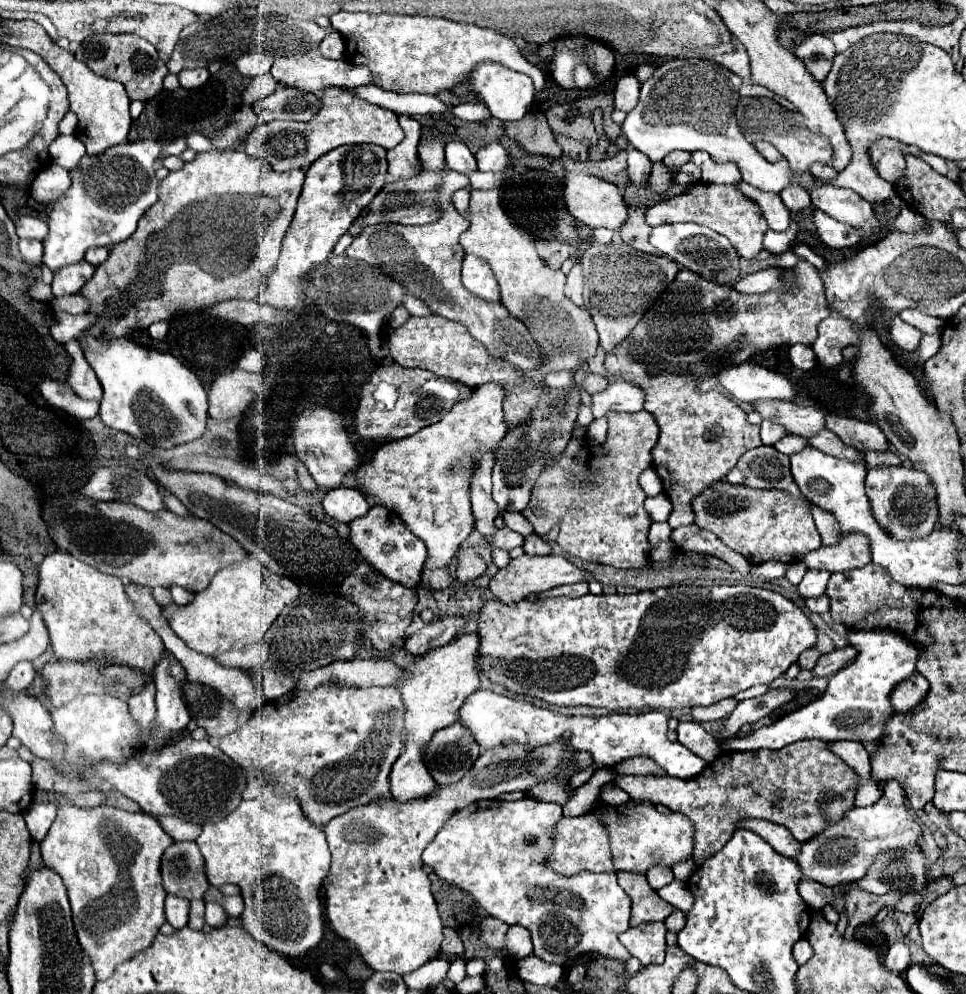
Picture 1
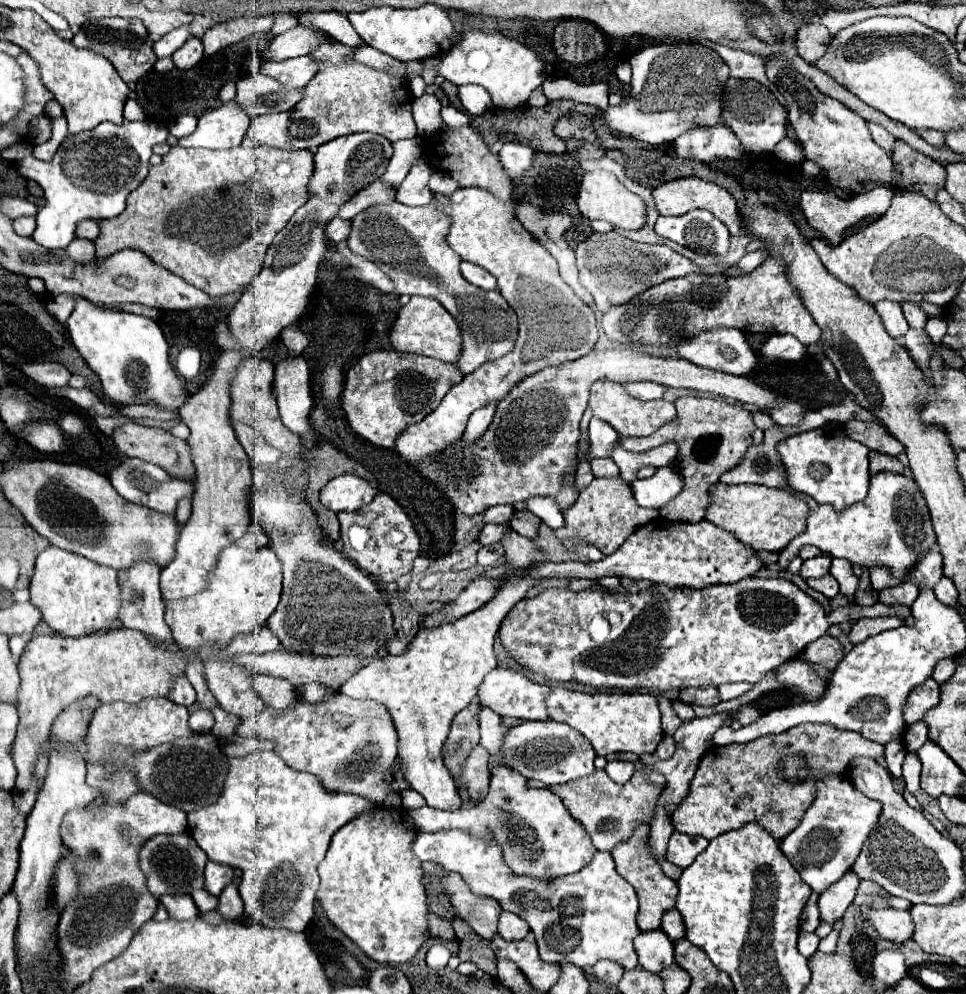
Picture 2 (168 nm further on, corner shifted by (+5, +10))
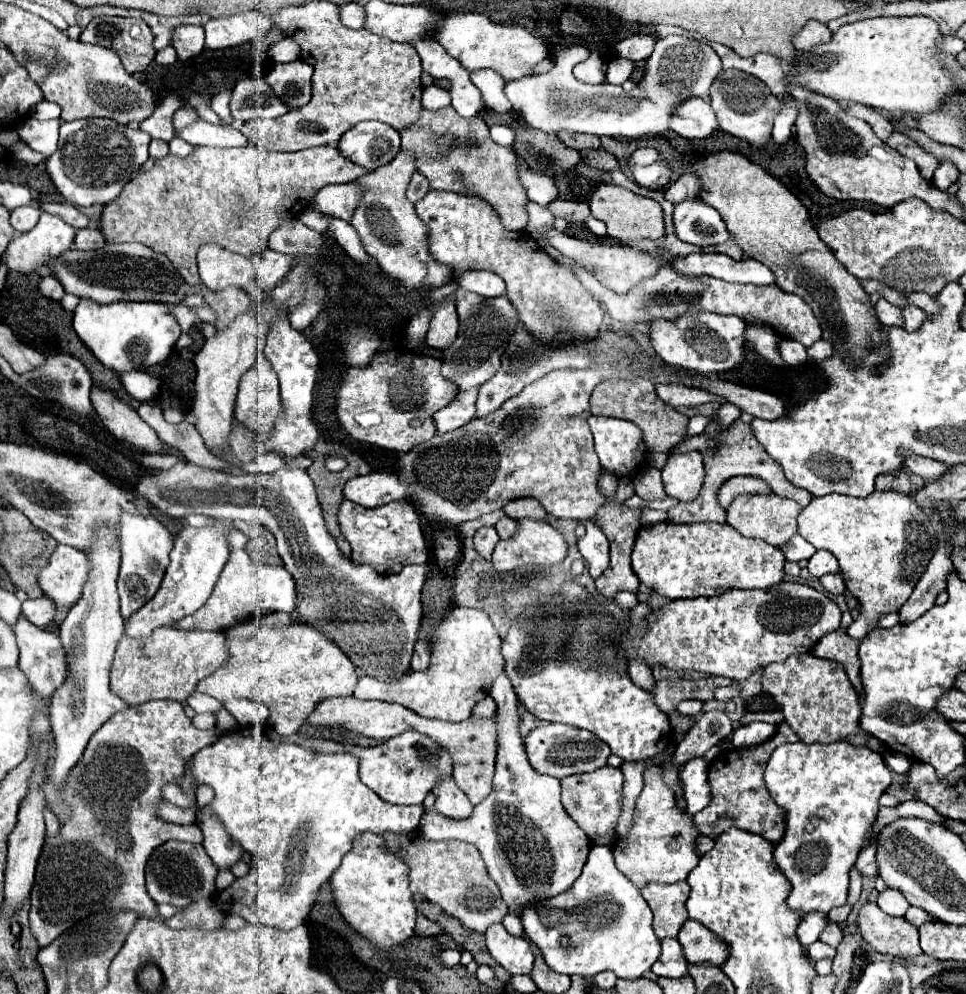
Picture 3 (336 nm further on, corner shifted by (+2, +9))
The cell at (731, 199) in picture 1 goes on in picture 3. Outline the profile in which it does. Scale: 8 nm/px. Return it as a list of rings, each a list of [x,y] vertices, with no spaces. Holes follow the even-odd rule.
[[[685,173],[675,183],[671,183],[669,189],[665,189],[665,197],[673,205],[677,205],[677,203],[687,201],[687,199],[699,199],[699,191],[701,191],[699,179],[691,173]]]

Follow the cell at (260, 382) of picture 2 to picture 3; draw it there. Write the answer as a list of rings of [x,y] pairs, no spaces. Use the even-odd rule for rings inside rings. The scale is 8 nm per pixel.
[[[259,355],[253,367],[241,377],[235,419],[245,423],[259,435],[267,435],[269,431],[273,431],[279,413],[281,399],[277,375],[265,355]]]

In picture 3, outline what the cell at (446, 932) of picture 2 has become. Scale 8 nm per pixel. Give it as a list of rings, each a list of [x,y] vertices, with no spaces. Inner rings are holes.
[[[417,913],[417,925],[415,925],[417,937],[435,937],[439,933],[441,933],[441,927],[435,921],[429,921],[425,915]]]

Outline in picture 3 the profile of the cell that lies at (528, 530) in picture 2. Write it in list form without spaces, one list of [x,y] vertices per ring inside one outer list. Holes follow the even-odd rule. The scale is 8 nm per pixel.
[[[519,497],[519,499],[513,499],[509,501],[503,511],[507,515],[511,515],[515,521],[523,519],[523,517],[535,517],[535,519],[545,519],[545,509],[543,505],[537,501],[537,499],[531,499],[531,497]]]

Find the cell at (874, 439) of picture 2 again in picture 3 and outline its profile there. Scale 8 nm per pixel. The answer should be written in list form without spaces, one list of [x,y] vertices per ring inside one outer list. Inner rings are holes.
[[[913,453],[907,455],[907,459],[905,459],[905,467],[907,467],[911,473],[923,477],[925,481],[937,481],[937,479],[941,479],[941,477],[949,471],[947,465],[943,465],[943,463],[935,461],[935,459],[917,457],[917,455],[913,455]]]

